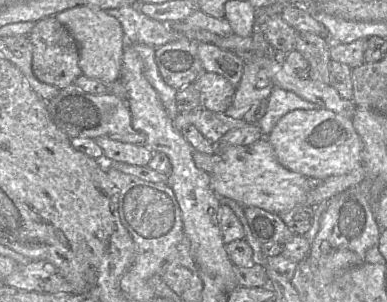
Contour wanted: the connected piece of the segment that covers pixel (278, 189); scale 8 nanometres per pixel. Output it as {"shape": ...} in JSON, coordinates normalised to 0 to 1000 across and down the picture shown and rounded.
{"shape":[[[690,457],[638,483],[594,483],[568,507],[568,533],[543,573],[545,623],[563,652],[594,656],[628,689],[667,685],[724,709],[791,682],[798,589],[729,550]]]}

